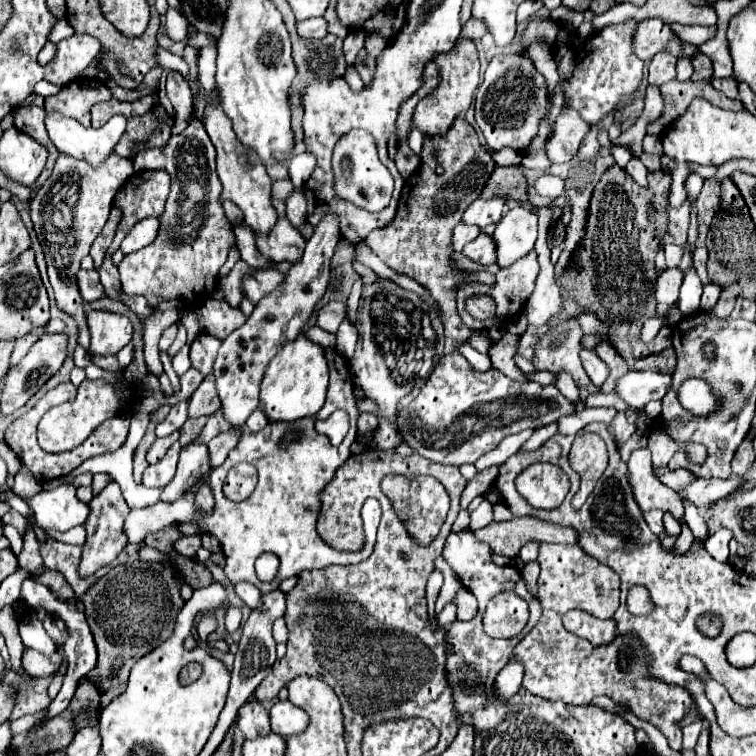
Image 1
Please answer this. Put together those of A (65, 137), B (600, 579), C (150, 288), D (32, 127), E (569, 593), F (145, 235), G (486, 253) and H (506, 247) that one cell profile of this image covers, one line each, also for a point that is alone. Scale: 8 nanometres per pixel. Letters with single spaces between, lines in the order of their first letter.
A
B E
C
D
F
G
H

